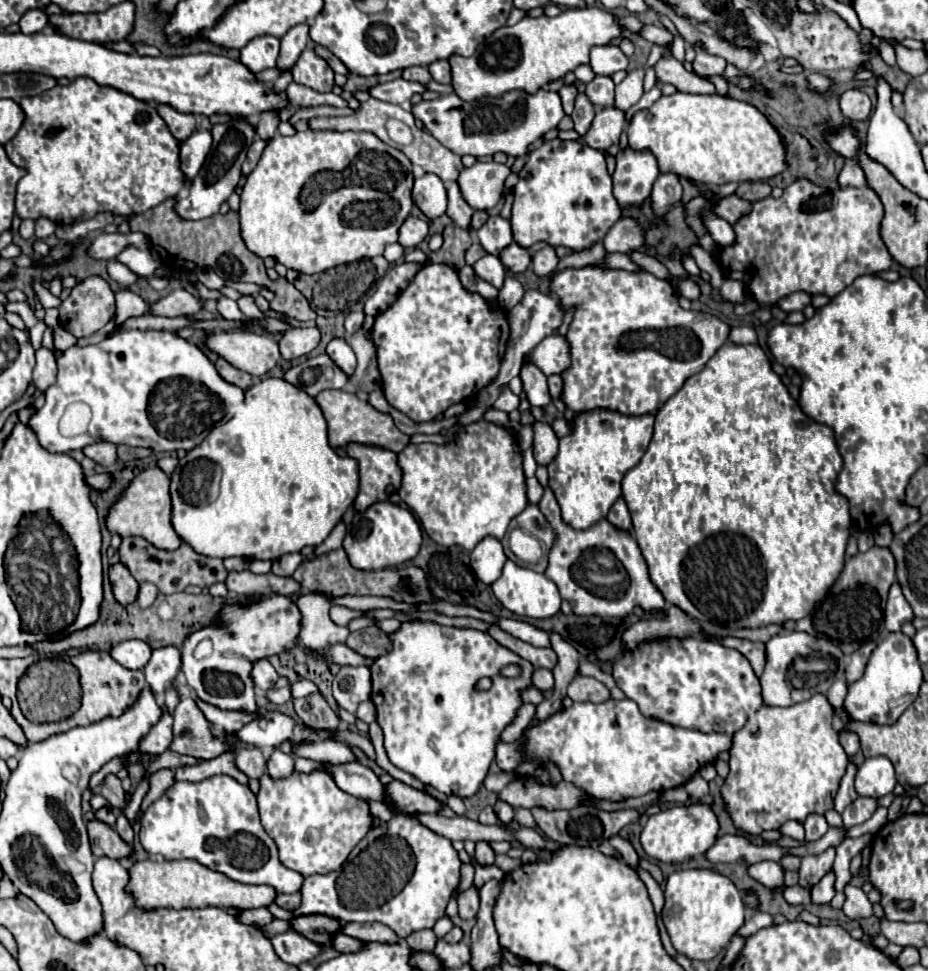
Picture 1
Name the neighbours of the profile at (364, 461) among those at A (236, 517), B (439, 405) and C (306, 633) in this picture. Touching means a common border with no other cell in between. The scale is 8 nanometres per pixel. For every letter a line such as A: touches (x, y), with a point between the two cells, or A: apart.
A: touches (358, 476)
B: apart
C: apart

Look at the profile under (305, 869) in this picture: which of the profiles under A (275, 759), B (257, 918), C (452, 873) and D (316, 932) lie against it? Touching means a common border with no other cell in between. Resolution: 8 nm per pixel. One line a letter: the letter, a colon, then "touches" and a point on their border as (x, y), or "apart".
A: touches (280, 777)
B: apart
C: touches (344, 861)
D: apart

